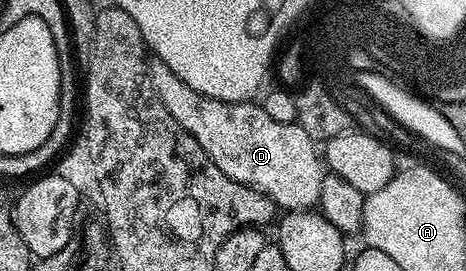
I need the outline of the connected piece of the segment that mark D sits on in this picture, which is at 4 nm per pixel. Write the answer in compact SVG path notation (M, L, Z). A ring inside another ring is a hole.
M158 59L150 63L149 76L171 118L207 150L223 174L270 196L281 210L309 210L320 201L323 160L318 145L298 123L275 122L257 102L216 100L199 94Z

